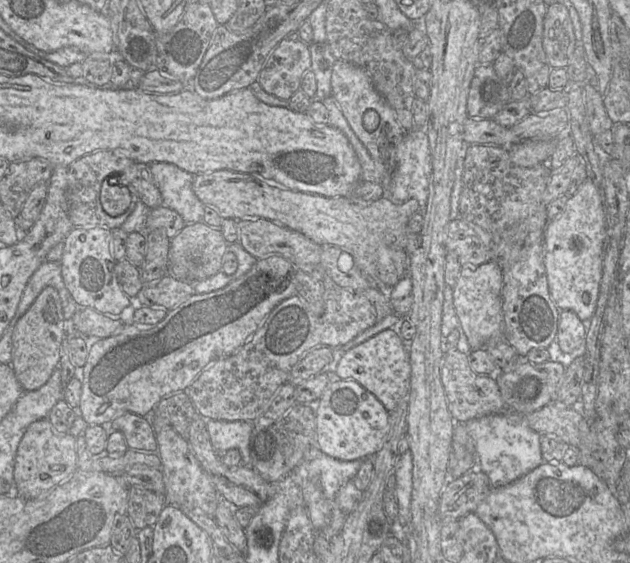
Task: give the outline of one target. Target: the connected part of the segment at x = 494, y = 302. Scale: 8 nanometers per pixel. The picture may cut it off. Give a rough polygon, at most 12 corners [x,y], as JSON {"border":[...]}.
{"border":[[462,267],[453,304],[471,350],[503,334],[502,269]]}

